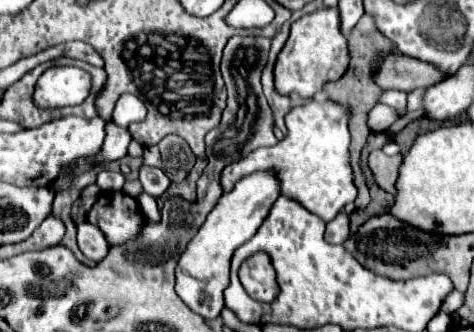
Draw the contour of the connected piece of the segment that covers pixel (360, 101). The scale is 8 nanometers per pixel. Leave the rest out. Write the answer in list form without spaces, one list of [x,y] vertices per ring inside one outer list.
[[[363,16],[355,28],[351,30],[349,38],[347,38],[347,44],[349,44],[349,68],[345,70],[345,74],[335,80],[335,82],[329,82],[325,86],[325,98],[331,100],[331,102],[337,102],[337,104],[347,104],[351,110],[349,110],[349,132],[351,132],[351,148],[349,148],[349,156],[351,156],[351,168],[353,168],[353,182],[359,190],[357,198],[355,198],[355,206],[357,208],[365,208],[369,204],[369,190],[365,186],[365,176],[359,168],[359,154],[367,142],[367,136],[369,136],[369,128],[365,124],[367,120],[367,112],[375,106],[379,94],[383,90],[377,88],[377,84],[371,80],[371,60],[375,60],[375,56],[379,56],[379,52],[385,52],[385,50],[395,50],[395,46],[385,38],[385,36],[379,36],[375,24],[371,22],[371,16]]]

